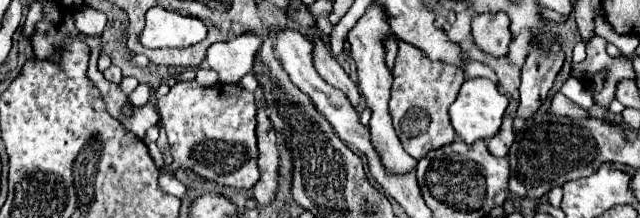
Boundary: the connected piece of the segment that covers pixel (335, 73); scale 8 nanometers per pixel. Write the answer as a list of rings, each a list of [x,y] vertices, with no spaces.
[[[315,38],[313,54],[315,54],[315,68],[317,68],[319,74],[325,78],[325,82],[329,82],[329,84],[335,86],[337,90],[345,92],[347,98],[349,98],[349,102],[351,102],[353,106],[357,106],[359,100],[361,100],[359,88],[351,82],[351,78],[347,76],[347,72],[333,60],[327,44],[321,42],[319,38]]]

